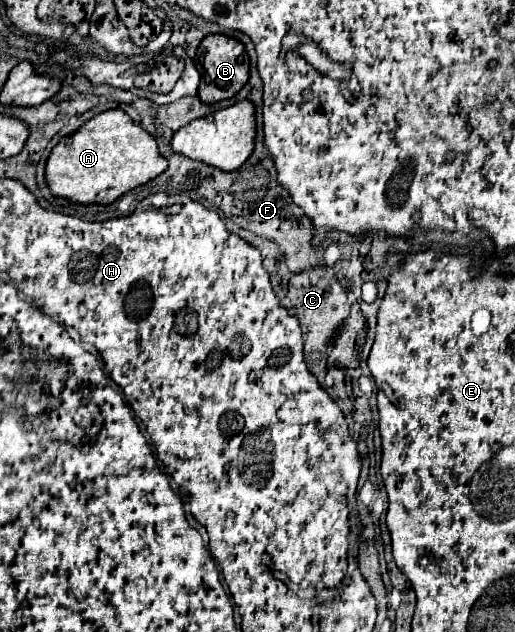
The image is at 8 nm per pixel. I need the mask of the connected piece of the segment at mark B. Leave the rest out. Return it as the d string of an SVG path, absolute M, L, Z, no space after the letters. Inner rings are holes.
M208 34L198 46L198 52L194 56L194 64L202 76L200 86L198 86L198 98L204 104L228 100L248 82L250 60L244 50L244 44L240 44L238 40L228 38L224 34Z

